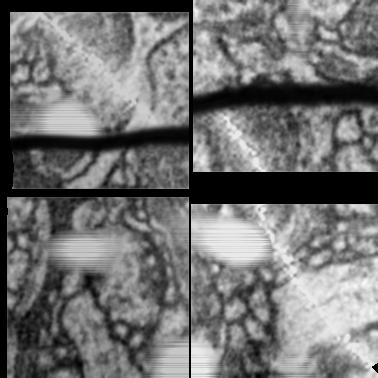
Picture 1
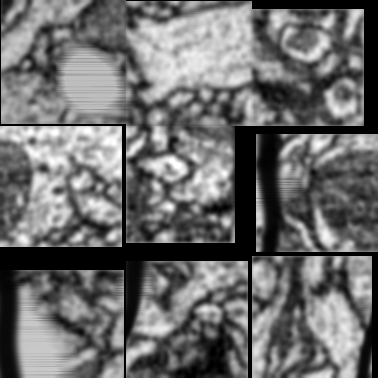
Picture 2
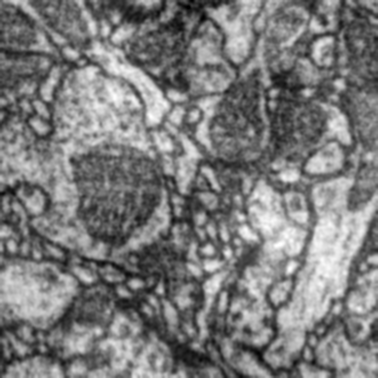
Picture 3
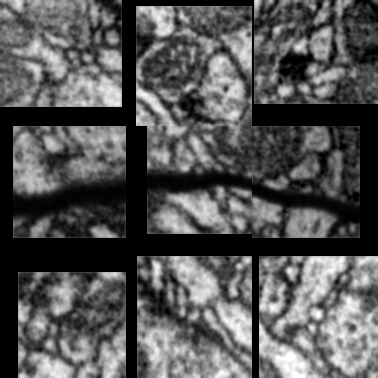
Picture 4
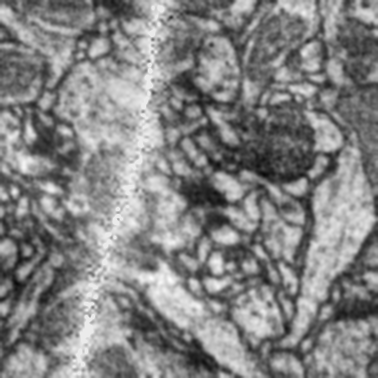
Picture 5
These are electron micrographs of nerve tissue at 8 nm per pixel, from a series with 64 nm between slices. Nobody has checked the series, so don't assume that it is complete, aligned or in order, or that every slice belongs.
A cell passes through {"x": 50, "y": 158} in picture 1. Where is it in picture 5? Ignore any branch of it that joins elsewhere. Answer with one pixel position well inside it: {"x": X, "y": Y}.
{"x": 321, "y": 165}

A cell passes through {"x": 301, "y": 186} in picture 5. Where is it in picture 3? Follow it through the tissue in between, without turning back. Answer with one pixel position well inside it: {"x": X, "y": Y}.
{"x": 288, "y": 177}

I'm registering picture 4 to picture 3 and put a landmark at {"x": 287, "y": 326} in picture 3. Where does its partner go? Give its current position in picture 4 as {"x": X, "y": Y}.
{"x": 293, "y": 304}

